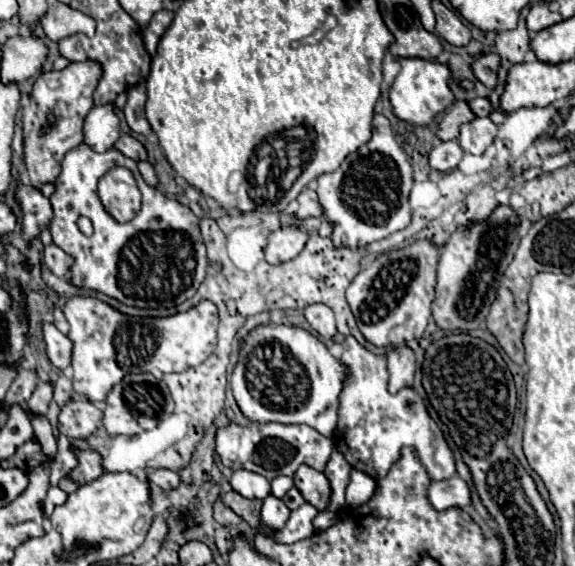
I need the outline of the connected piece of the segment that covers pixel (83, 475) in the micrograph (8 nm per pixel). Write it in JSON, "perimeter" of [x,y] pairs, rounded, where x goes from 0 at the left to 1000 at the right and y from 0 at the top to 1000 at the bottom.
{"perimeter":[[[122,788],[122,795],[136,809],[136,823],[118,837],[132,855],[153,855],[153,852],[167,848],[170,841],[177,841],[177,834],[181,834],[177,806],[167,795],[139,795],[129,788]]]}

